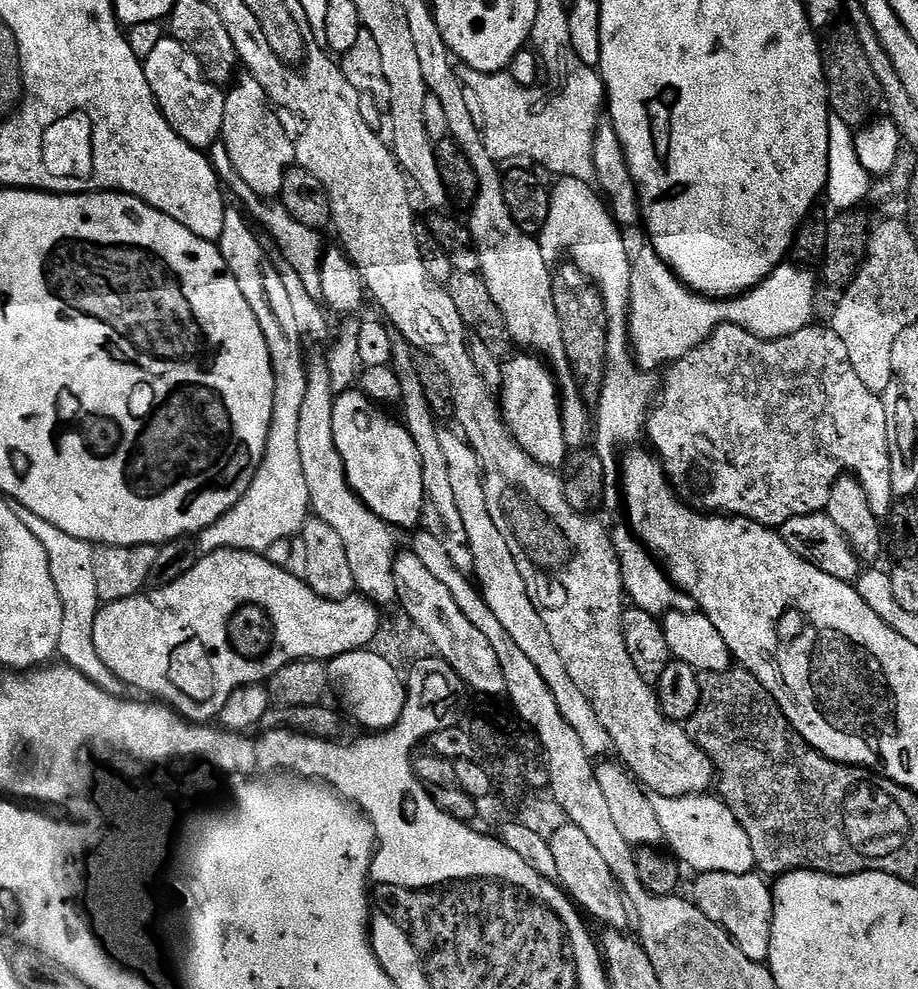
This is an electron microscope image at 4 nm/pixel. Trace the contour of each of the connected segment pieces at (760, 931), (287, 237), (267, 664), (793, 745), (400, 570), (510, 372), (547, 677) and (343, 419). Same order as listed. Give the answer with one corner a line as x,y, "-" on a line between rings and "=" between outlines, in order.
701,872
695,877
696,907
710,918
728,937
736,943
754,962
764,964
770,954
772,937
772,888
763,875
747,872
746,874
726,874
725,872
=
217,142
212,145
210,149
210,159
212,161
212,168
226,185
227,191
231,193
231,195
233,192
233,194
245,204
243,207
253,221
260,220
261,226
272,235
274,242
272,244
285,256
287,262
290,262
290,265
294,266
295,270
298,270
299,277
302,278
302,282
306,282
308,289
310,289
313,294
319,293
321,291
321,233
310,226
302,226
302,222
298,222
294,217
288,215
288,211
284,208
283,204
279,202
266,202
265,197
254,194
254,190
250,190
250,186
246,186
246,182
242,182
242,178
238,178
238,174
233,170
232,163
230,162
230,154
226,150
223,142
=
227,548
201,555
192,569
187,570
177,580
163,587
153,587
136,596
122,598
113,604
104,604
94,618
94,650
98,650
98,658
102,658
104,665
120,680
121,685
128,687
129,684
130,687
145,692
148,695
145,697
155,698
157,701
167,704
173,712
179,712
189,722
212,722
219,717
222,706
226,706
226,698
230,698
230,694
234,694
234,690
251,684
264,684
271,680
274,674
278,674
278,670
282,670
282,666
286,666
290,662
295,660
323,660
327,662
334,659
335,656
341,656
347,652
359,652
367,649
371,640
382,627
380,612
381,609
377,605
359,594
347,596
344,600
326,600
318,594
314,594
314,590
308,585
307,580
290,574
287,568
279,568
271,564
267,555
=
733,666
725,670
725,672
705,672
700,678
700,701
698,702
698,710
694,710
694,714
686,722
688,736
691,738
704,753
712,760
715,779
720,784
719,799
724,801
724,805
731,810
734,818
738,818
738,822
742,826
742,830
746,830
746,838
750,838
750,847
754,850
754,858
756,859
756,868
759,869
765,877
779,878
786,872
824,872
826,870
846,870
844,868
844,854
828,854
828,838
830,832
834,830
838,832
834,836
834,840
838,838
844,846
848,846
852,850
852,828
846,828
838,822
834,822
828,816
828,776
832,776
832,760
828,760
819,752
810,747
802,738
802,734
798,734
798,730
794,730
794,726
786,718
786,714
782,714
782,710
778,706
778,702
766,690
766,686
762,686
762,682
758,682
758,678
754,678
752,672
748,672
745,668
=
411,550
401,551
397,555
394,562
394,586
396,587
396,600
398,604
401,604
402,612
408,615
413,620
414,626
422,630
422,634
429,639
435,655
439,656
441,660
445,660
473,693
476,691
481,692
484,696
503,697
506,693
506,678
502,674
498,654
494,654
494,646
490,646
490,638
486,638
486,634
482,634
482,630
478,630
478,626
474,626
470,622
470,618
466,618
466,614
462,614
462,610
458,610
458,602
454,602
450,590
446,590
446,586
442,586
442,582
435,580
434,574
430,574
430,570
426,570
426,566
422,566
420,559
=
513,355
503,365
502,415
504,422
518,442
518,446
522,446
522,450
526,450
526,454
530,454
530,458
534,458
536,464
541,464
543,468
560,470
564,464
564,455
569,455
570,450
564,445
562,438
558,381
556,382
551,376
552,372
539,356
520,355
524,356
=
459,443
447,445
446,466
450,466
450,487
454,490
454,502
458,504
458,514
462,516
462,526
466,526
470,550
474,554
475,583
490,610
494,610
494,618
498,618
502,630
510,634
510,638
522,650
522,654
526,654
526,658
530,658
530,662
538,668
542,682
546,682
550,694
554,694
554,702
558,704
562,718
566,718
567,725
574,730
574,734
578,734
582,750
591,758
607,757
604,755
613,751
610,734
606,726
602,726
590,698
586,698
586,694
578,690
562,658
558,658
558,650
554,650
554,642
550,642
550,634
546,634
546,626
542,626
542,618
534,602
530,602
526,582
522,574
518,574
518,566
512,561
512,555
506,546
506,538
502,538
498,526
494,526
494,518
490,518
490,510
486,510
482,461
476,457
467,443
=
362,391
340,392
334,402
334,446
342,458
344,473
348,485
356,493
356,497
379,520
384,520
393,529
415,529
421,523
424,511
424,483
422,482
422,454
418,454
418,446
414,446
414,438
410,438
408,429
399,419
387,416
385,409
375,404

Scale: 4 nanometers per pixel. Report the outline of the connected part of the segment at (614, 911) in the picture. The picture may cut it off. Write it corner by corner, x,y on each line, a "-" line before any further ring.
565,823
552,836
550,843
559,887
585,913
588,911
594,919
608,924
604,926
612,930
627,929
628,916
630,920
630,905
624,895
624,890
614,878
614,874
610,874
610,866
606,866
602,854
598,854
598,850
592,845
590,838
586,838
586,834
582,834
582,830
578,830
578,826

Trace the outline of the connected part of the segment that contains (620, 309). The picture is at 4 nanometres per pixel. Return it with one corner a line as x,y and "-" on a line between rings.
567,178
557,179
555,183
556,189
553,187
550,192
550,218
546,218
546,226
540,231
538,239
544,261
549,266
567,257
578,270
582,270
582,274
595,282
604,299
608,319
608,372
604,375
600,403
594,408
594,452
601,461
608,462
616,455
617,459
625,446
639,441
636,440
639,436
641,439
658,392
658,384
636,363
630,351
628,314
634,295
632,260
628,257
628,244
620,233
623,232
621,225
616,223
601,193
592,184

